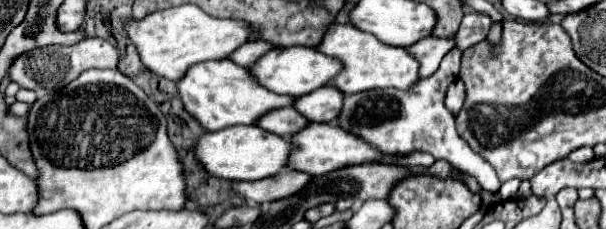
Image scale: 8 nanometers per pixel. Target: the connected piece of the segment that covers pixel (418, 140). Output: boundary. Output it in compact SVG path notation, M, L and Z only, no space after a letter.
M453 49L443 57L437 73L433 73L427 79L421 79L411 91L373 89L347 95L337 121L343 129L363 137L371 145L379 147L379 151L383 153L407 155L413 151L427 151L435 159L445 159L453 167L473 175L485 191L497 193L501 181L497 179L495 169L487 161L483 161L477 153L473 153L469 145L457 135L455 117L445 107L445 91L451 83L457 81L459 69L461 69L461 49Z

